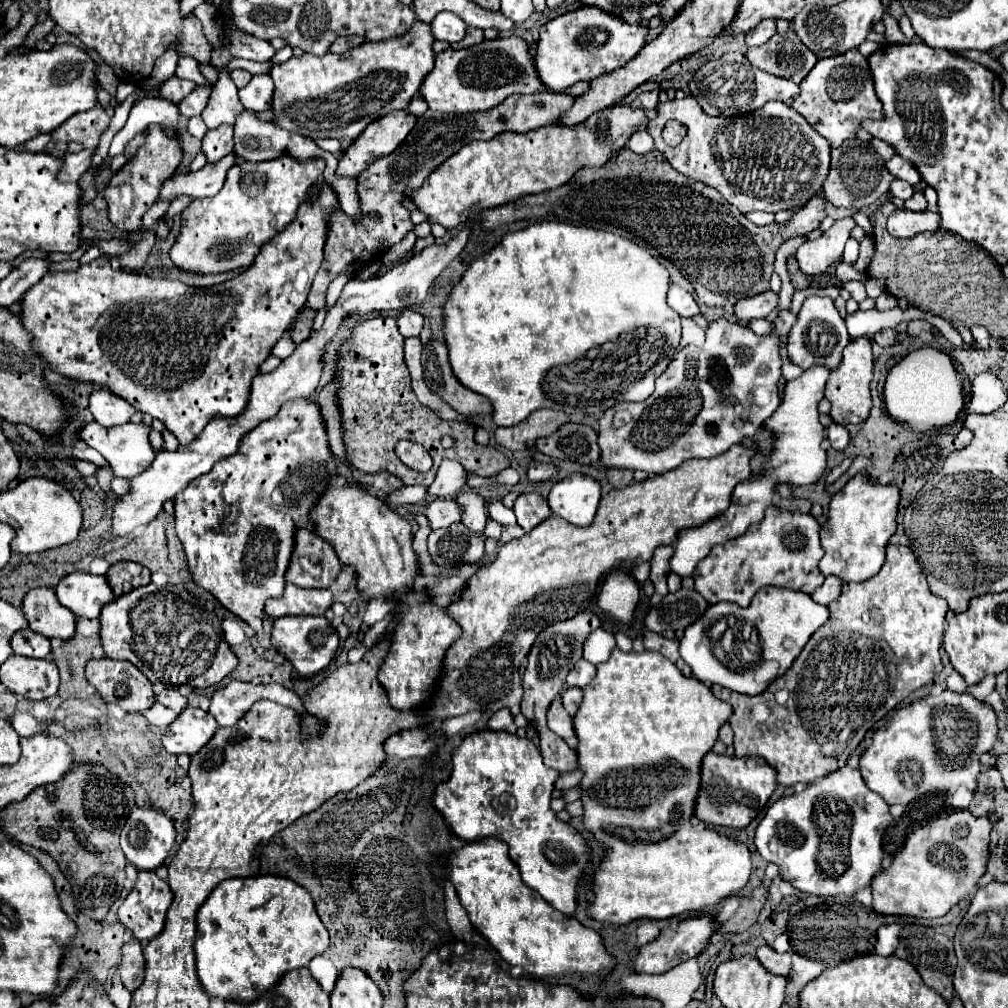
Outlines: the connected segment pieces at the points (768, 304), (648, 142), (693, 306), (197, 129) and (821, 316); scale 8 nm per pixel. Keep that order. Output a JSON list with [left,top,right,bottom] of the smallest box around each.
[[735,291,779,323],[627,131,653,155],[667,285,699,317],[187,117,207,139],[789,297,851,369]]

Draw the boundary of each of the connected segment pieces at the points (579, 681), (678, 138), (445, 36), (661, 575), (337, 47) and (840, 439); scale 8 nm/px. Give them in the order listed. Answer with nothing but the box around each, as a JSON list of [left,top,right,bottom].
[[567,659,595,687],[663,121,685,147],[431,11,467,43],[651,545,673,605],[331,37,365,53],[827,423,850,450]]

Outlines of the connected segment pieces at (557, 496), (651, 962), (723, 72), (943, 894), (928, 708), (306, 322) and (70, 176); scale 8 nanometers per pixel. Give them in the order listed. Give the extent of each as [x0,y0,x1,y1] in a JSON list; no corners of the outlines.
[[549,473,601,525],[633,915,715,975],[689,53,799,117],[871,811,991,919],[859,691,995,843],[291,309,317,343],[59,149,95,183]]

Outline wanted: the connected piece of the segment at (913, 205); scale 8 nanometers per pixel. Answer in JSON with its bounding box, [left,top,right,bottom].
[905,191,927,211]

